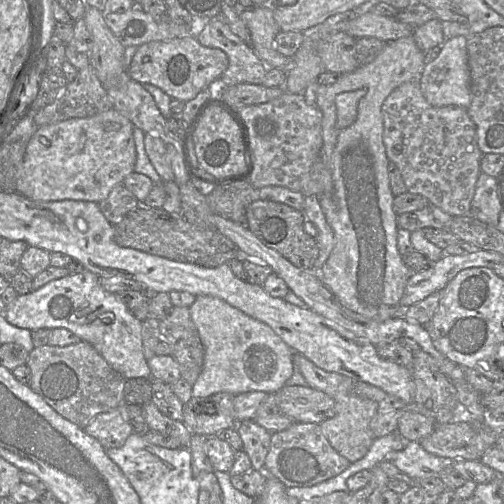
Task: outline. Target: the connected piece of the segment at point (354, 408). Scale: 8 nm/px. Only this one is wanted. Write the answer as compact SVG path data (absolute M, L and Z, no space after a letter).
M300 353L293 354L293 366L298 366L309 387L322 391L335 401L336 414L320 424L323 435L330 445L350 463L362 459L369 451L373 441L370 423L378 414L378 403L356 395L354 381L336 372L328 372Z

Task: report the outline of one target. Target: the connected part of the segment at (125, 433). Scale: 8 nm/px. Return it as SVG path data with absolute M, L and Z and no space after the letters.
M124 404L97 415L84 429L104 447L121 448L127 438L134 433L133 427L124 413Z

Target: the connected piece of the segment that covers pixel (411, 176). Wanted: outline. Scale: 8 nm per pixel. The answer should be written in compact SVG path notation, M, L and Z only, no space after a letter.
M413 80L403 83L386 98L382 105L382 118L387 157L399 169L407 191L424 196L430 204L453 217L470 214L483 153L478 147L476 126L467 108L431 106L422 94L419 80Z

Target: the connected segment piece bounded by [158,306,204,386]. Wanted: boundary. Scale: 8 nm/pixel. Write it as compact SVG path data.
M173 307L169 316L158 324L158 335L172 346L172 357L178 362L181 378L191 386L204 364L204 346L188 307Z

